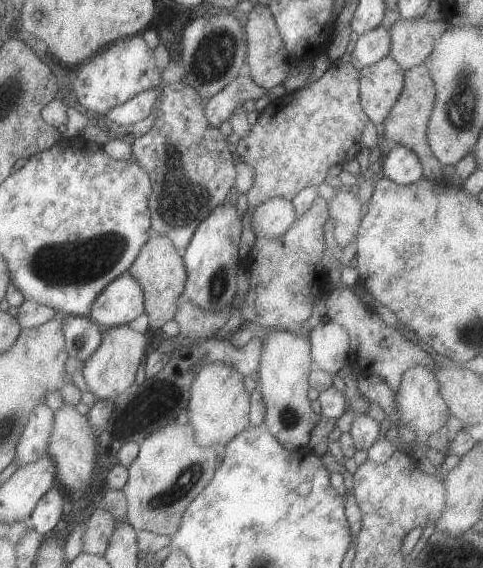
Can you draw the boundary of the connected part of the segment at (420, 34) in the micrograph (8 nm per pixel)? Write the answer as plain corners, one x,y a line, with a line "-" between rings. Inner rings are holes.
442,18
430,21
419,19
403,19
395,21
390,27
391,51
389,56
406,71
419,66
431,55
438,39
449,29
450,22

